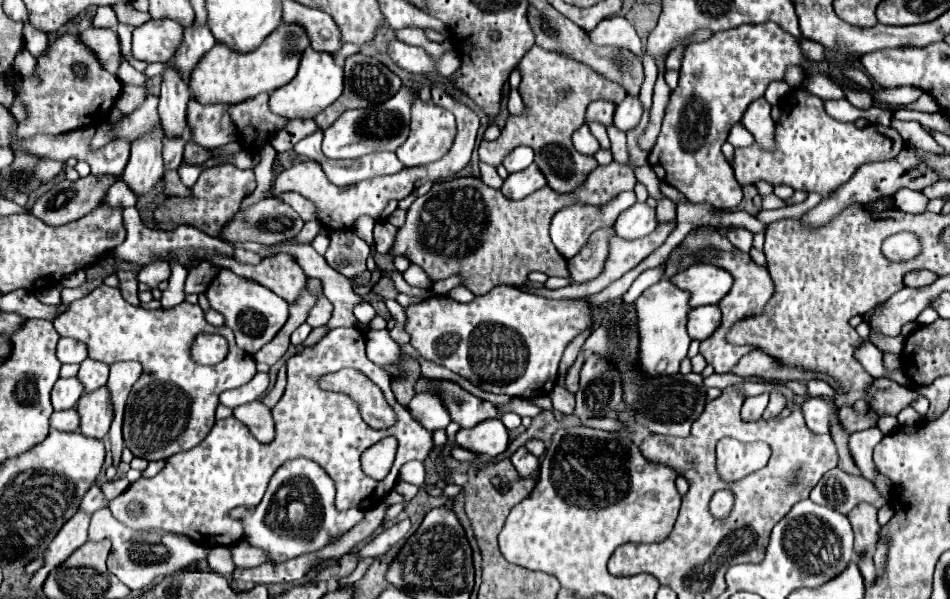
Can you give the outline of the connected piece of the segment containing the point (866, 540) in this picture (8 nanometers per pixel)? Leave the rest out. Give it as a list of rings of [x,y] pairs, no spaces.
[[[860,504],[848,514],[856,540],[854,540],[854,552],[858,556],[862,554],[872,554],[876,544],[878,544],[878,532],[880,524],[876,520],[876,508],[870,504]]]

